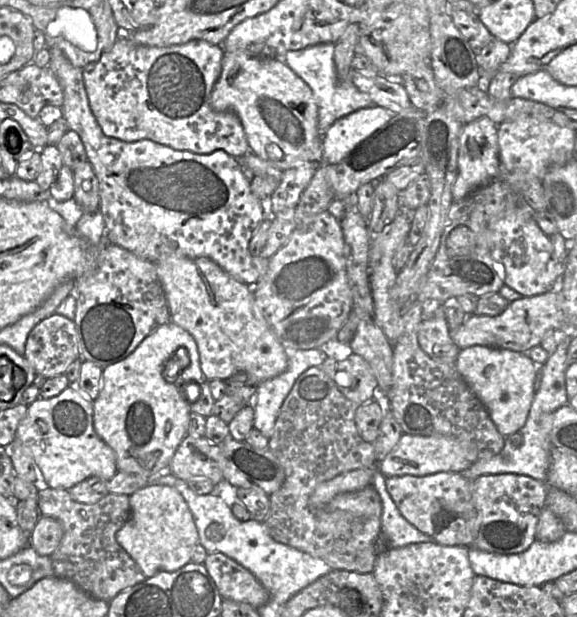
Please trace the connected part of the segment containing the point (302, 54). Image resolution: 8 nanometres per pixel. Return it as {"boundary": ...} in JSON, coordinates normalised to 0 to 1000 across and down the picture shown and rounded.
{"boundary":[[[556,70],[499,83],[489,94],[497,107],[537,141],[551,172],[551,211],[556,219],[588,191],[648,169],[641,156],[622,147],[607,128],[586,126],[579,84],[581,70]]]}

